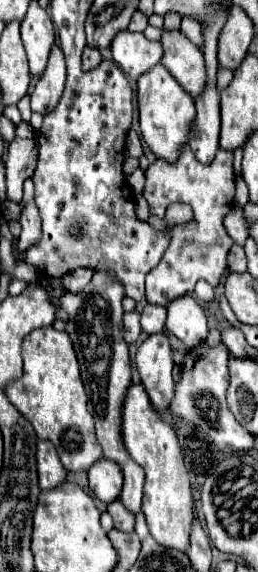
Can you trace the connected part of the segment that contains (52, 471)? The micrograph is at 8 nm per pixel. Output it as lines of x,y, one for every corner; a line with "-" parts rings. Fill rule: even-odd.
47,441
37,443
37,471
39,471
39,487
53,489
65,481
65,467
61,465
57,451

